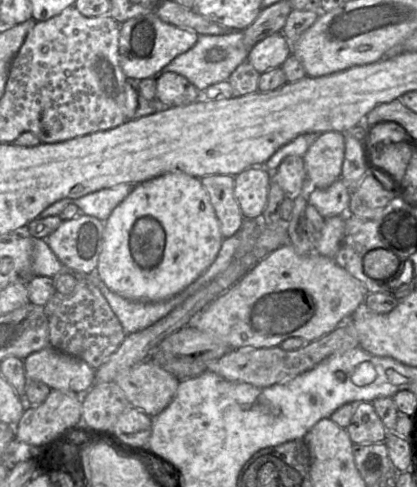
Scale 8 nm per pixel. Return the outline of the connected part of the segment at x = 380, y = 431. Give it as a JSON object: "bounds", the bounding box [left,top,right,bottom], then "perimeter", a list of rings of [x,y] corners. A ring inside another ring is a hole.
{"bounds":[346,402,387,444],"perimeter":[[[370,402],[355,406],[346,431],[353,444],[385,443],[387,437],[387,430]]]}

